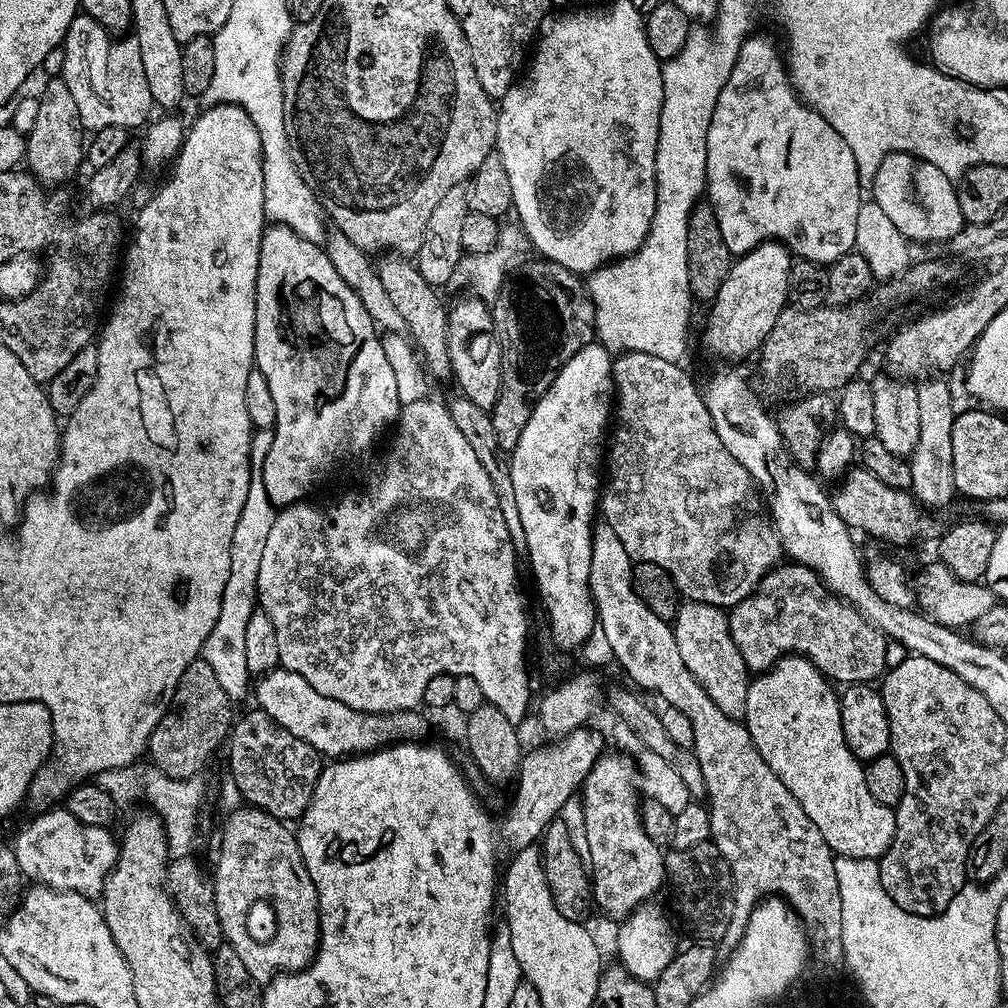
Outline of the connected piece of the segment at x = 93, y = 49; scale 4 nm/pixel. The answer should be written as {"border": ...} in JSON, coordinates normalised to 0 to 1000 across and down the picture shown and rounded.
{"border":[[[77,14],[69,22],[63,48],[64,65],[62,77],[65,85],[69,85],[69,93],[73,93],[73,101],[77,101],[77,113],[84,128],[121,125],[134,129],[148,122],[153,104],[145,73],[141,73],[134,39],[112,38],[102,26],[93,22],[93,18]]]}

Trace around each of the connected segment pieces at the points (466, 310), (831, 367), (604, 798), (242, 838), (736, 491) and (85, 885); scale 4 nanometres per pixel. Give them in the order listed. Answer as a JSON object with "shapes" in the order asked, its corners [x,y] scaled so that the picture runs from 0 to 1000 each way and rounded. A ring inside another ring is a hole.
{"shapes":[[[[471,292],[444,306],[444,350],[448,372],[452,377],[455,392],[462,394],[470,403],[483,407],[494,399],[494,387],[498,379],[498,347],[496,330],[488,317],[488,307]]],[[[940,258],[906,261],[894,274],[870,281],[856,298],[840,302],[838,306],[818,304],[796,308],[779,304],[772,312],[772,319],[768,319],[768,327],[760,331],[754,343],[755,375],[766,385],[786,388],[790,395],[803,391],[825,391],[837,385],[854,372],[853,364],[861,353],[865,324],[888,304],[889,298],[913,298],[923,293],[932,282],[944,282],[951,276],[953,263]]],[[[600,748],[596,750],[595,755],[593,755],[590,760],[585,764],[585,768],[579,773],[577,779],[577,789],[575,790],[575,795],[579,801],[579,807],[581,808],[581,831],[585,834],[585,851],[582,856],[585,858],[585,872],[587,875],[587,892],[589,894],[590,900],[595,901],[603,909],[608,909],[611,912],[611,915],[618,914],[620,910],[623,910],[631,902],[634,902],[636,898],[640,895],[646,894],[648,892],[647,888],[654,883],[655,880],[660,880],[661,877],[661,866],[659,863],[659,850],[660,846],[657,844],[657,841],[653,838],[650,838],[649,835],[642,830],[638,823],[638,815],[636,813],[636,799],[637,799],[637,790],[633,785],[632,778],[632,763],[629,761],[628,755],[623,754],[619,750],[606,750],[606,748]]],[[[239,800],[227,805],[225,810],[226,814],[218,825],[218,847],[214,853],[212,871],[210,870],[216,915],[220,915],[220,927],[224,936],[232,941],[236,950],[240,950],[244,962],[248,962],[255,976],[261,978],[283,964],[299,964],[313,949],[313,941],[317,939],[317,896],[314,881],[299,851],[294,826],[283,814],[249,800]],[[257,893],[263,893],[274,908],[274,922],[263,937],[246,926],[246,904]]],[[[616,349],[608,356],[609,424],[601,448],[603,464],[601,460],[597,516],[613,530],[613,538],[621,542],[621,550],[625,550],[628,558],[649,558],[649,562],[657,562],[657,565],[664,567],[680,596],[691,595],[725,605],[749,587],[754,576],[775,559],[776,543],[769,523],[761,515],[746,516],[736,521],[734,528],[722,528],[730,504],[737,502],[748,477],[732,454],[716,442],[695,386],[692,381],[690,385],[686,371],[677,362],[636,349]]],[[[66,801],[41,805],[16,829],[14,842],[23,868],[30,874],[55,885],[76,885],[95,891],[103,884],[103,873],[115,859],[117,833],[106,821],[77,815]]]]}

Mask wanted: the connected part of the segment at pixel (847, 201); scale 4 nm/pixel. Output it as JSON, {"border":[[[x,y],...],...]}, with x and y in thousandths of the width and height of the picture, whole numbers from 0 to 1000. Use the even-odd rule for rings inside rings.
{"border":[[[743,35],[742,39],[738,41],[734,48],[734,56],[728,62],[728,69],[724,73],[724,77],[720,77],[720,85],[716,85],[710,98],[704,129],[700,133],[700,177],[702,178],[700,198],[705,202],[708,212],[712,216],[716,236],[719,238],[720,244],[724,244],[726,251],[746,250],[753,242],[773,240],[786,251],[787,255],[820,264],[826,262],[831,256],[835,256],[835,252],[846,249],[849,244],[847,227],[851,220],[851,208],[855,201],[855,193],[853,194],[855,184],[851,177],[851,165],[847,161],[847,151],[843,149],[843,145],[839,145],[835,133],[831,133],[831,129],[827,129],[827,125],[823,125],[823,121],[819,121],[819,117],[815,117],[813,111],[810,111],[794,98],[791,88],[786,86],[786,77],[782,74],[782,63],[775,49],[773,52],[768,41],[750,35]]]}

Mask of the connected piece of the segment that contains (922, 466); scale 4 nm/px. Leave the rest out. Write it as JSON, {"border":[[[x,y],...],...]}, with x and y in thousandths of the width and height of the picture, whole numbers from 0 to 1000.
{"border":[[[918,376],[909,386],[911,391],[911,442],[903,453],[903,474],[906,492],[918,505],[937,504],[944,495],[949,495],[946,478],[946,438],[942,431],[946,427],[950,402],[944,398],[939,376]]]}

